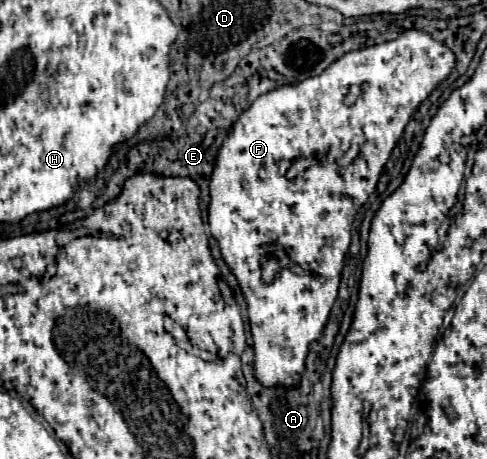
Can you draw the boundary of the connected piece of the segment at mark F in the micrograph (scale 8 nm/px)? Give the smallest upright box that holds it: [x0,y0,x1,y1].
[210,29,456,383]

